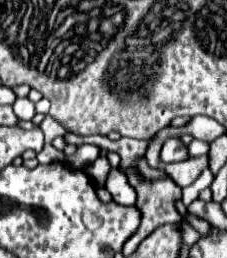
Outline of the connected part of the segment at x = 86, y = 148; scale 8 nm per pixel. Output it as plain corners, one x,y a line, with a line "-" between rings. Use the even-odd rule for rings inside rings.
83,144
83,146
77,148
77,152
73,156
67,156
65,162
73,164
73,168
77,168
77,160
89,160
89,162
93,162
99,156
99,152
101,152
101,148
95,144

